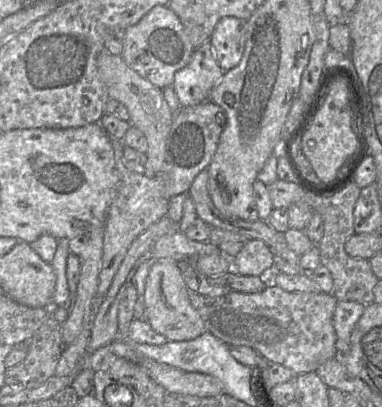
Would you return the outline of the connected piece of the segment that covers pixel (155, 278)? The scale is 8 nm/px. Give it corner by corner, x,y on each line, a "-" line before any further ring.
169,258
151,261
141,296
144,303
143,319
168,341
192,340
206,332
201,318
190,303
188,287
177,262

